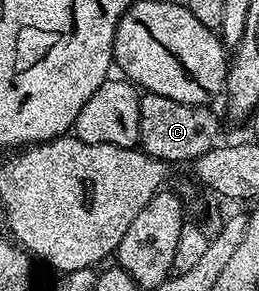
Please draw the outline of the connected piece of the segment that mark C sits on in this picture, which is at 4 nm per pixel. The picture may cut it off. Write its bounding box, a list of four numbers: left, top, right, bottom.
[140,95,219,164]

